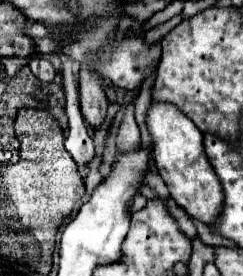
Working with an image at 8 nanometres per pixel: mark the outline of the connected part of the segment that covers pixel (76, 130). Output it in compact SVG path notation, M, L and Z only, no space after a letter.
M60 52L62 60L62 86L66 94L66 116L68 116L68 136L66 136L66 150L76 160L76 164L88 164L94 158L94 144L90 138L90 128L84 124L80 114L80 96L76 86L74 74L74 60Z

